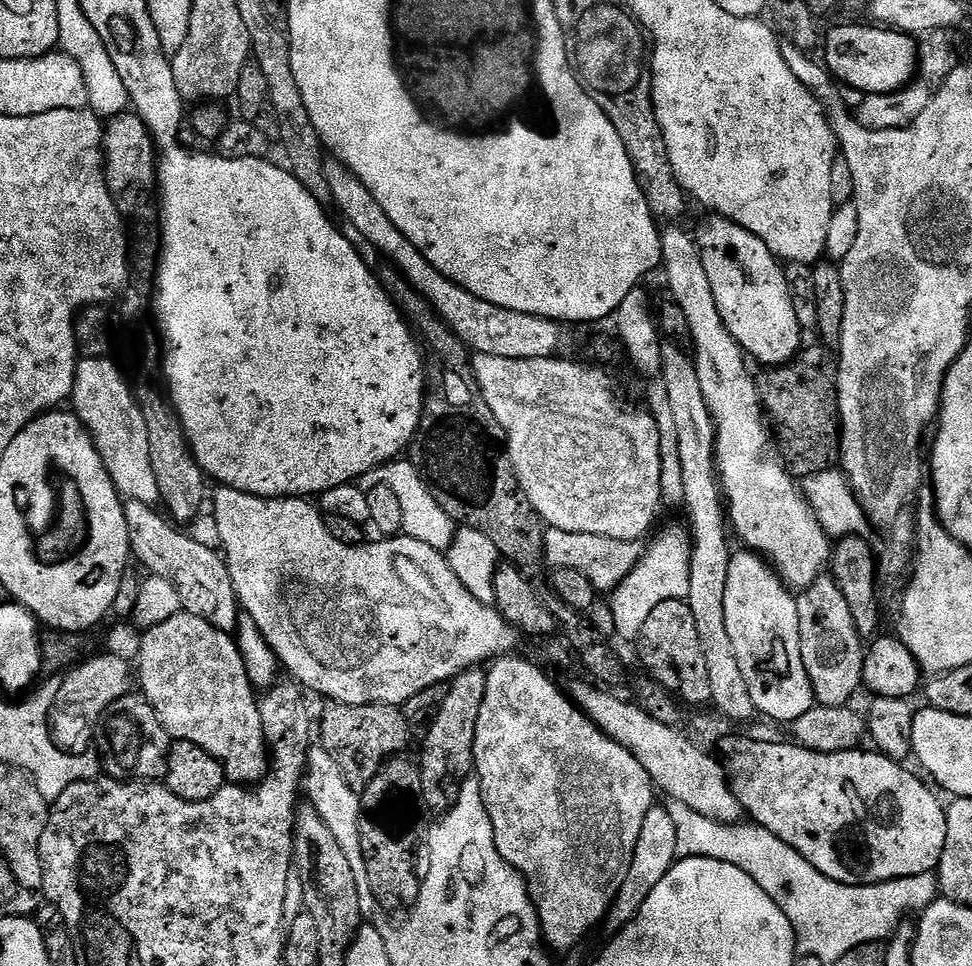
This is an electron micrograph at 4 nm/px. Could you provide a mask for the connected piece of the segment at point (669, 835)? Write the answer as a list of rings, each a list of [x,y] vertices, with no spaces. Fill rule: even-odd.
[[[653,806],[646,814],[646,822],[642,822],[642,834],[638,834],[634,862],[630,866],[630,874],[626,878],[616,902],[612,906],[612,911],[606,917],[607,927],[619,930],[632,923],[638,910],[642,910],[642,902],[646,902],[646,898],[650,898],[654,886],[658,886],[658,882],[662,882],[662,878],[666,878],[666,874],[676,863],[677,846],[678,830],[674,828],[674,818],[670,818],[667,807]]]

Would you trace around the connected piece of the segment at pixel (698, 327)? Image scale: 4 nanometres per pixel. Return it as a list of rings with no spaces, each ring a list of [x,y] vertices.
[[[668,226],[660,233],[660,258],[662,261],[662,273],[668,279],[668,288],[672,291],[672,296],[676,299],[676,304],[680,307],[680,312],[684,315],[684,320],[688,323],[688,332],[692,335],[692,348],[696,369],[698,370],[698,383],[702,386],[702,398],[706,398],[706,406],[712,415],[712,421],[716,423],[716,467],[722,485],[723,495],[726,497],[726,512],[730,517],[730,528],[736,536],[741,540],[745,549],[751,550],[764,557],[769,564],[773,565],[780,574],[780,579],[793,590],[803,590],[812,585],[820,576],[825,575],[826,569],[829,567],[832,559],[833,541],[830,539],[823,526],[818,522],[818,518],[814,514],[814,510],[808,505],[801,485],[798,483],[797,477],[793,476],[788,471],[783,459],[778,455],[777,445],[774,443],[773,433],[770,431],[769,421],[766,419],[764,406],[760,398],[760,390],[757,381],[752,381],[752,376],[748,373],[749,361],[746,359],[746,353],[741,348],[740,343],[734,338],[734,334],[730,334],[730,330],[726,330],[726,322],[722,322],[722,314],[718,314],[718,302],[714,302],[714,290],[710,290],[710,278],[706,278],[706,266],[702,266],[702,258],[700,257],[700,246],[696,243],[695,235],[690,231],[683,232],[682,229],[676,228],[680,226]]]

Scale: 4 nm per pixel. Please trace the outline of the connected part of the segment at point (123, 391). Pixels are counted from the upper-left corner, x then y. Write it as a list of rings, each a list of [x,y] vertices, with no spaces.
[[[99,356],[84,358],[77,363],[70,408],[92,436],[94,446],[121,497],[125,501],[156,506],[160,504],[160,495],[158,482],[154,478],[154,465],[150,462],[146,418],[142,418],[133,385],[128,385],[123,370],[114,361]]]

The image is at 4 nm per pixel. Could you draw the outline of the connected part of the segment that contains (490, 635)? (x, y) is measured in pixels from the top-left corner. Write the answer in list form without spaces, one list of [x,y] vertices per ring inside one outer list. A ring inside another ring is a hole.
[[[223,486],[215,489],[210,500],[210,512],[216,515],[215,535],[220,537],[220,548],[225,560],[228,561],[230,578],[234,582],[236,599],[246,613],[247,619],[254,621],[258,630],[266,638],[266,642],[274,650],[277,661],[288,667],[288,672],[295,683],[303,686],[309,693],[321,692],[329,696],[329,701],[337,704],[395,704],[404,706],[407,700],[415,698],[419,692],[432,688],[435,684],[443,685],[450,682],[460,672],[470,668],[487,665],[497,658],[504,658],[513,651],[518,639],[518,633],[511,624],[491,604],[478,602],[462,582],[454,574],[448,564],[445,553],[426,546],[426,542],[418,542],[406,535],[391,538],[376,538],[376,541],[363,544],[343,544],[330,534],[328,521],[322,515],[315,503],[304,498],[269,498],[266,496],[251,496],[233,488]]]

